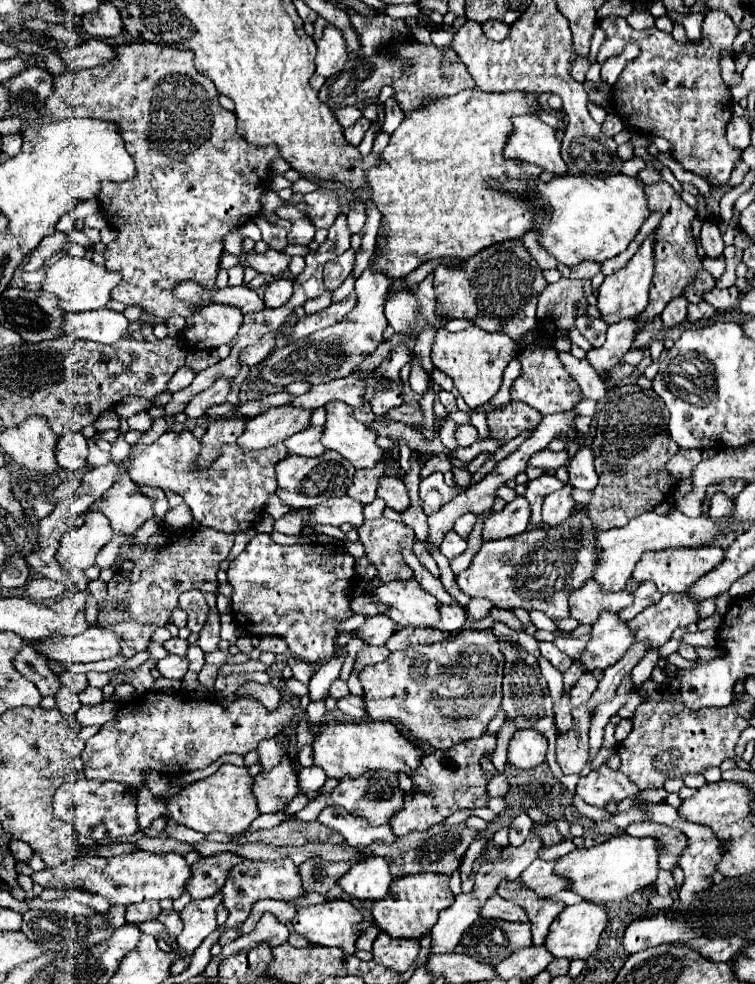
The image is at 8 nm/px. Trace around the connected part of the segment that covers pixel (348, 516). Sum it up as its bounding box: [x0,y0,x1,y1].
[304,496,364,530]

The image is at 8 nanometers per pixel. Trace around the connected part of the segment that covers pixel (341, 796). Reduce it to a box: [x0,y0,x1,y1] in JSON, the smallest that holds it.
[296,772,404,826]

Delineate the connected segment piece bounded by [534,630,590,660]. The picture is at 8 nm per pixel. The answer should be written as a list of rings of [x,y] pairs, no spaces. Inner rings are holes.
[[[538,630],[536,636],[534,636],[538,642],[540,640],[550,640],[556,644],[556,646],[565,654],[567,654],[572,660],[576,660],[580,654],[584,651],[588,640],[590,640],[590,634],[586,634],[577,638],[563,638],[560,636],[554,636],[550,632],[544,632],[544,630]]]

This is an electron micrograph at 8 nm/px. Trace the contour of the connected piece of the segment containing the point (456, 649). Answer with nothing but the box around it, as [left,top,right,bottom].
[360,628,504,750]

